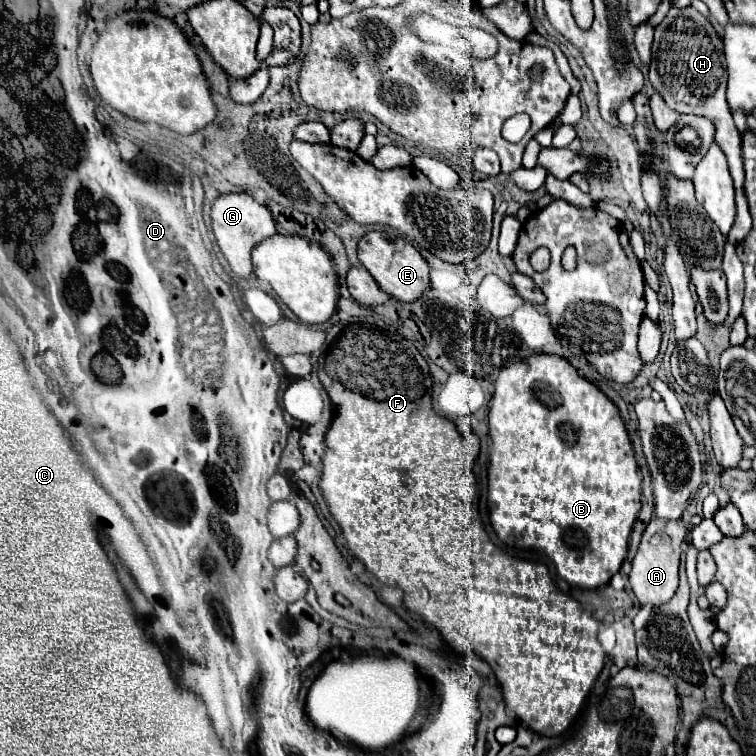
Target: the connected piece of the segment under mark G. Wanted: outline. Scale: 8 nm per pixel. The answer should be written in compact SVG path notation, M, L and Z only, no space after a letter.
M226 193L214 201L210 217L212 217L212 231L216 237L218 249L228 261L230 269L238 277L250 277L252 275L252 261L250 261L252 247L276 233L276 223L270 211L258 201L254 201L248 193Z

